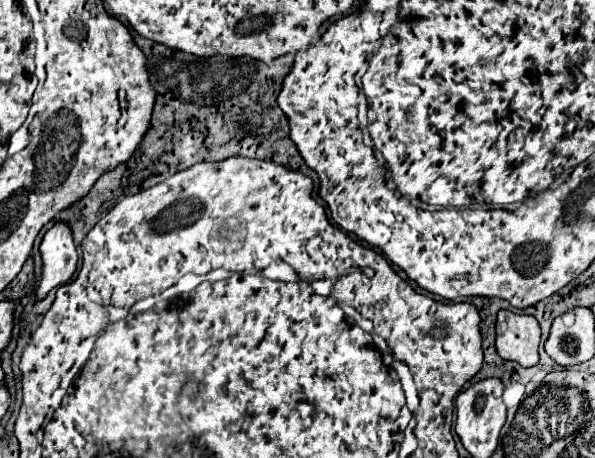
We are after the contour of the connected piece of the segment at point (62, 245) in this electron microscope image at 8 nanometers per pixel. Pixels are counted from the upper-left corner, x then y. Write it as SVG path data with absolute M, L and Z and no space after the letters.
M56 224L44 234L40 244L42 278L36 286L36 300L42 300L52 288L66 284L76 272L78 252L72 240L72 232L66 224Z

